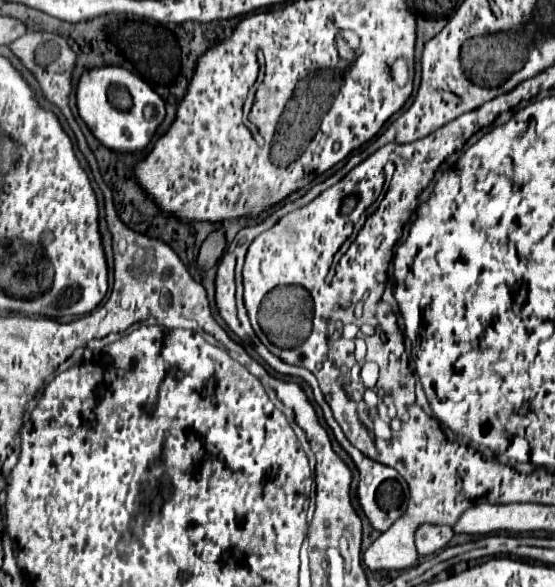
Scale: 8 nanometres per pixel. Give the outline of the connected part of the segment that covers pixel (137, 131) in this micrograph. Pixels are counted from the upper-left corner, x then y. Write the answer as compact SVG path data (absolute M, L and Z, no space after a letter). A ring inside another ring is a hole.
M102 66L102 68L94 68L94 70L84 72L80 78L80 84L78 84L76 98L78 98L78 112L80 112L82 120L88 124L90 132L108 150L118 152L118 154L142 152L150 144L158 126L166 118L164 100L150 88L150 84L144 82L140 76L132 74L130 70L120 68L120 66ZM116 84L122 84L130 90L130 94L134 98L134 106L130 112L120 112L108 102L108 88L116 86Z

